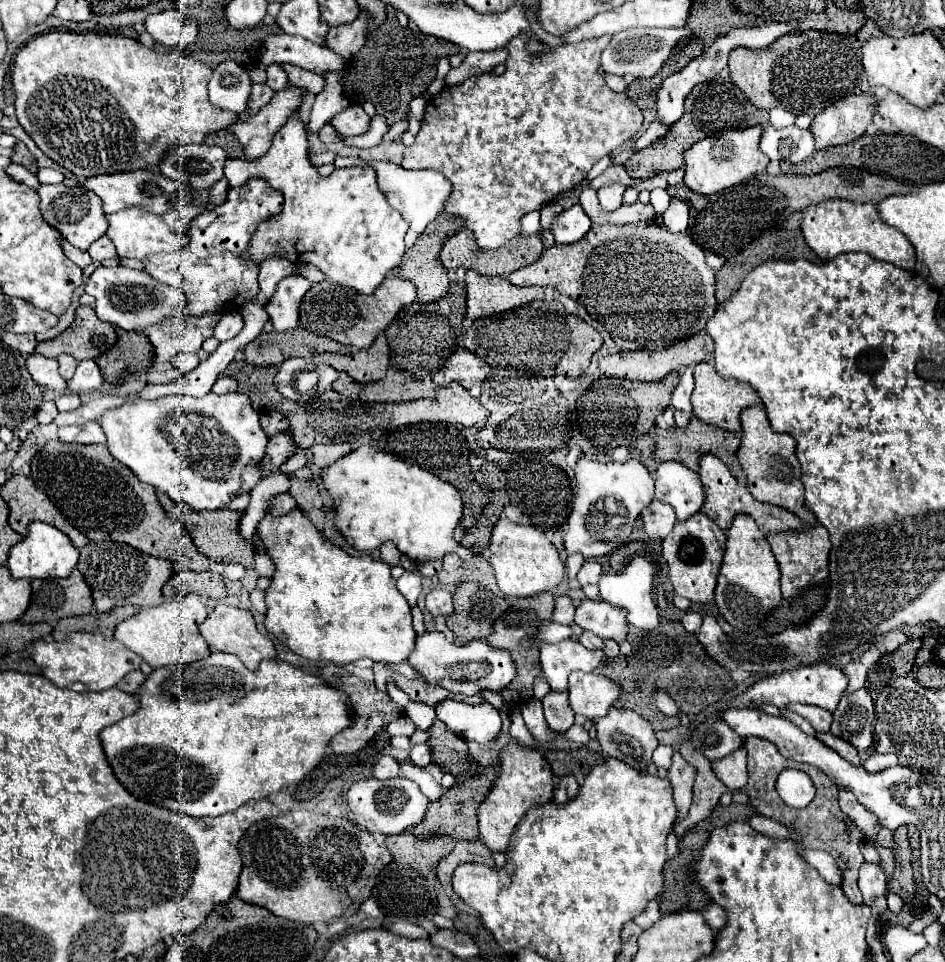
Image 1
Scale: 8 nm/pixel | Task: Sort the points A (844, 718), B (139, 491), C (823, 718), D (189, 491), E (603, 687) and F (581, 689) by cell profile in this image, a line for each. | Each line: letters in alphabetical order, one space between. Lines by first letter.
A
B
C
D
E F

